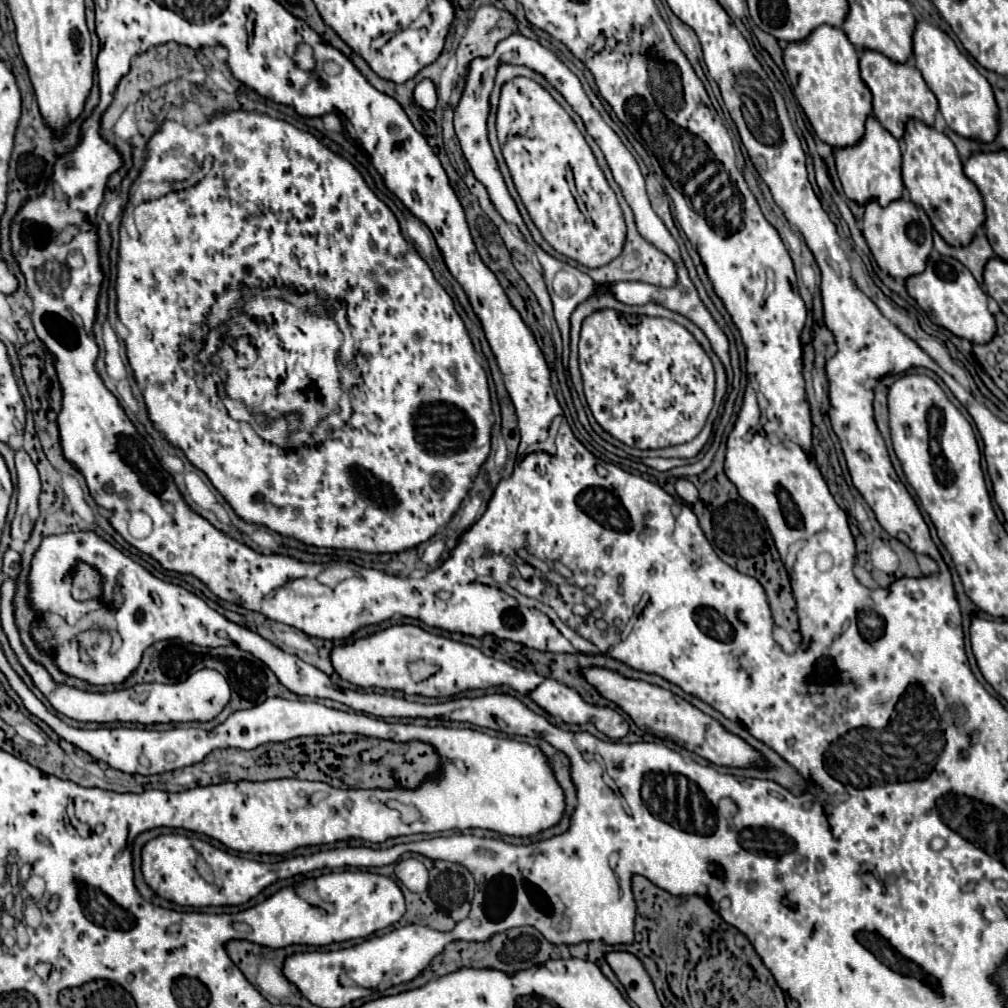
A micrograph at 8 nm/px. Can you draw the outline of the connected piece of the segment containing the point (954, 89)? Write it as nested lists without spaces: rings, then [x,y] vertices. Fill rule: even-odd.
[[[919,21],[913,37],[915,65],[923,73],[929,89],[939,101],[939,111],[945,117],[949,129],[965,139],[979,143],[991,143],[999,133],[999,109],[995,109],[995,95],[989,81],[973,67],[973,63],[957,49],[953,39],[941,29]]]

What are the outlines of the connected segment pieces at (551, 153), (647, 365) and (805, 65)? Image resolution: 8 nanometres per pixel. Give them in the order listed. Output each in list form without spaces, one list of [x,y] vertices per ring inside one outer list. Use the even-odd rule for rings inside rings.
[[[517,77],[503,85],[497,111],[497,135],[517,193],[543,239],[557,253],[571,257],[589,269],[603,267],[619,257],[625,243],[625,221],[617,197],[607,185],[593,151],[573,119],[541,85],[527,77]],[[567,167],[573,171],[579,197],[585,207],[589,207],[591,225],[585,221],[571,195],[565,177]]]
[[[613,309],[583,319],[579,369],[589,409],[615,439],[637,449],[687,443],[703,429],[713,407],[715,373],[695,337],[671,319],[641,315],[633,325]]]
[[[821,25],[807,39],[799,43],[787,43],[783,49],[783,61],[793,93],[817,137],[835,149],[859,143],[865,133],[865,121],[873,107],[871,91],[867,85],[863,85],[859,75],[859,51],[847,39],[847,35],[837,27]]]

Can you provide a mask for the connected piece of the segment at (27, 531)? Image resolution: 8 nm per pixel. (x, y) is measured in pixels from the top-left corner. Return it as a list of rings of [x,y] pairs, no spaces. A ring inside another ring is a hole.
[[[17,451],[15,463],[17,463],[18,494],[15,519],[11,521],[11,537],[13,539],[21,537],[21,541],[27,541],[40,515],[38,507],[41,482],[37,467],[27,455],[27,451]]]

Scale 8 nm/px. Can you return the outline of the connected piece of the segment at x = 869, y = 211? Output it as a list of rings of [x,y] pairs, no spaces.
[[[897,199],[897,201],[889,203],[887,207],[881,207],[877,201],[871,201],[865,207],[863,235],[867,239],[867,245],[877,261],[877,265],[883,271],[887,271],[891,277],[907,279],[911,275],[923,273],[929,253],[933,249],[931,233],[933,233],[933,227],[931,227],[925,211],[903,199]]]

